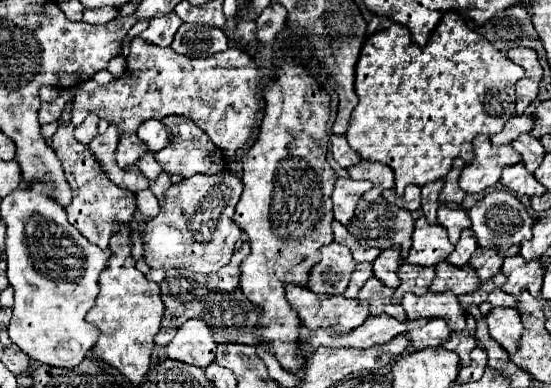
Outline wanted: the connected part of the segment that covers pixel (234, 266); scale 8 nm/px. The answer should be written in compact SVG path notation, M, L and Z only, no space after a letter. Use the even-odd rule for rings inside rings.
M243 241L243 247L235 251L235 257L225 267L221 267L221 275L219 273L201 275L201 273L187 271L187 269L167 269L165 279L159 285L161 287L161 299L165 303L165 317L161 323L161 331L171 329L171 333L167 333L171 337L173 331L177 327L181 327L187 319L199 317L219 333L219 337L215 335L215 339L219 343L257 345L259 343L257 321L261 315L261 307L247 301L247 297L245 297L245 293L241 293L241 285L239 285L241 261L247 255L245 247L249 247L247 241Z

